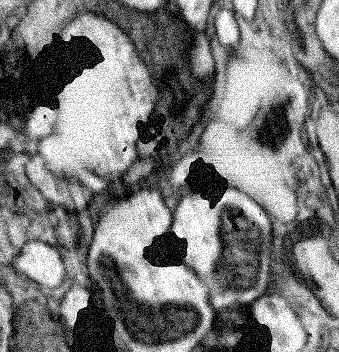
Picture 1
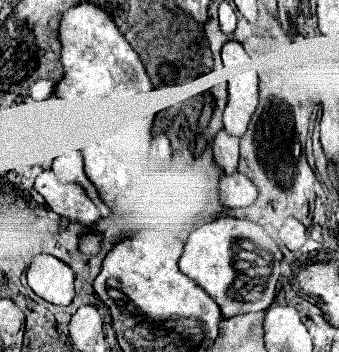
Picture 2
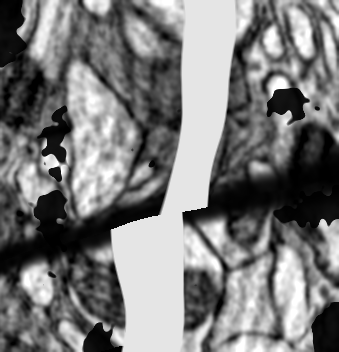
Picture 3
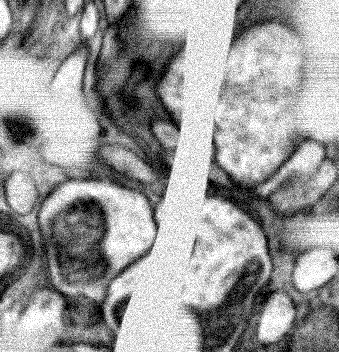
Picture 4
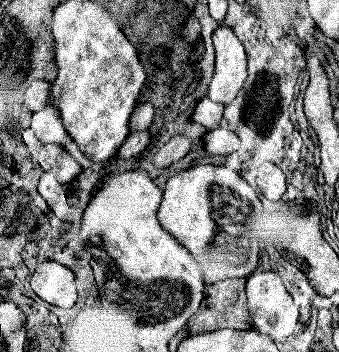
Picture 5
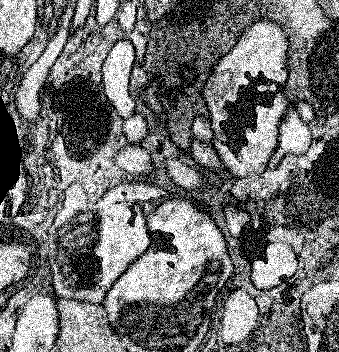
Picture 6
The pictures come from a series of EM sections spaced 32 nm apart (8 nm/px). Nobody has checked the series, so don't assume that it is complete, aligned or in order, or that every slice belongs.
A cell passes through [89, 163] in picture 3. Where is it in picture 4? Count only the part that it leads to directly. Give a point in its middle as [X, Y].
[244, 101]

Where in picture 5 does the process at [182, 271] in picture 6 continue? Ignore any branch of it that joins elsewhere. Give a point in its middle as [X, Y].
[149, 285]

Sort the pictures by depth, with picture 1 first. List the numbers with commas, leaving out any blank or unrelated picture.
1, 4, 5, 2, 6, 3

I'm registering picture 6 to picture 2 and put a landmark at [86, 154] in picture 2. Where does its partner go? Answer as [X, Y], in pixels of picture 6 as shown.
[278, 128]

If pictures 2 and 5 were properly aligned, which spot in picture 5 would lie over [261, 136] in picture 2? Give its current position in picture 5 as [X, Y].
[245, 101]

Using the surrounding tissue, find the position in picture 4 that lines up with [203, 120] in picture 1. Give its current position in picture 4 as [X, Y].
[99, 110]

